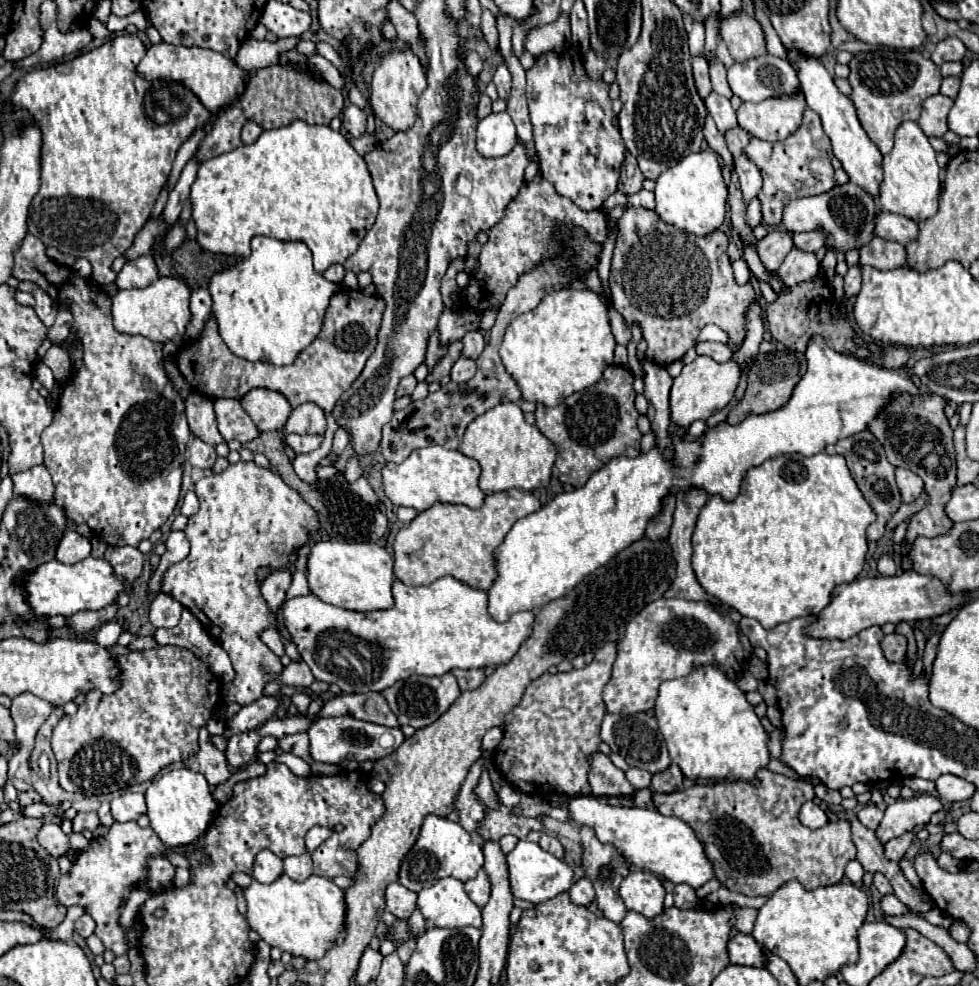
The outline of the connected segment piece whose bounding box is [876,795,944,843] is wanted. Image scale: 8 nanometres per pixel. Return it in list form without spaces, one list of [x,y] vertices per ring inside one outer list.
[[[914,795],[912,799],[898,799],[896,803],[888,805],[884,819],[876,829],[876,837],[880,843],[888,843],[894,837],[904,835],[924,823],[930,821],[932,813],[944,809],[940,799],[932,795]]]

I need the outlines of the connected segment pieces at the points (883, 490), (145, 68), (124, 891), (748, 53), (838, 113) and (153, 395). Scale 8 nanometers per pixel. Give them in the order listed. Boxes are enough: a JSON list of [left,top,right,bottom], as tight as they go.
[[826,431,902,541],[136,41,248,111],[56,821,164,957],[720,11,766,63],[786,49,882,197],[14,235,190,547]]

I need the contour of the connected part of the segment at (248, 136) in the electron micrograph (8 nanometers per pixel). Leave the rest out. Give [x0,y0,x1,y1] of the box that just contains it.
[242,121,262,145]

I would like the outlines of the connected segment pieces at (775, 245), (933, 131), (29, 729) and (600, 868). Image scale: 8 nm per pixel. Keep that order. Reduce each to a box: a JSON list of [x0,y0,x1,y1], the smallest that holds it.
[[756,227,794,271],[918,95,954,137],[4,693,53,802],[580,827,630,923]]

